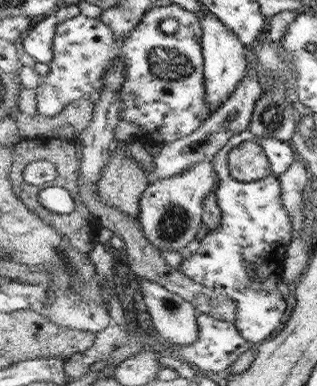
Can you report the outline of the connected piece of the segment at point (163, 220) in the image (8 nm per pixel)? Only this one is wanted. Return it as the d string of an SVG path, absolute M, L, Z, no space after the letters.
M202 161L189 171L175 177L152 180L142 199L142 212L139 222L144 227L145 235L161 251L178 252L189 247L203 228L203 198L213 188L217 188L218 177L212 161Z

